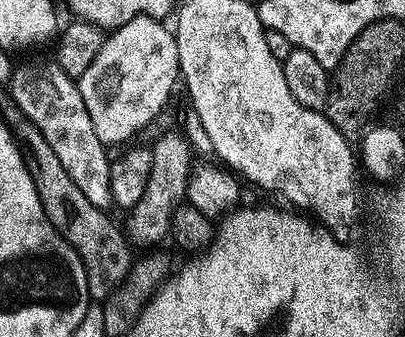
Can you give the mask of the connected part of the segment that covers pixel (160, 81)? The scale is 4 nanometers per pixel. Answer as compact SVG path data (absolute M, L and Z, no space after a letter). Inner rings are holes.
M140 16L112 29L102 39L95 62L91 62L76 81L94 123L95 134L104 145L124 145L127 142L124 140L151 123L164 110L173 87L176 84L178 87L181 67L177 37L165 26L162 21L152 20L150 16Z

